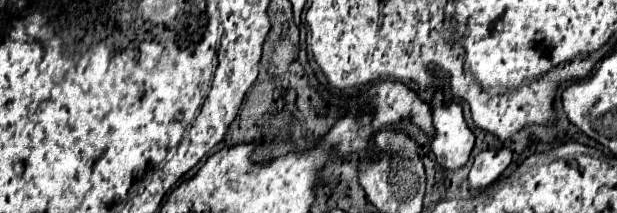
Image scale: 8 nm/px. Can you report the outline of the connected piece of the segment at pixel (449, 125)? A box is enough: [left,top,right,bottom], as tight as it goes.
[432,87,474,169]

